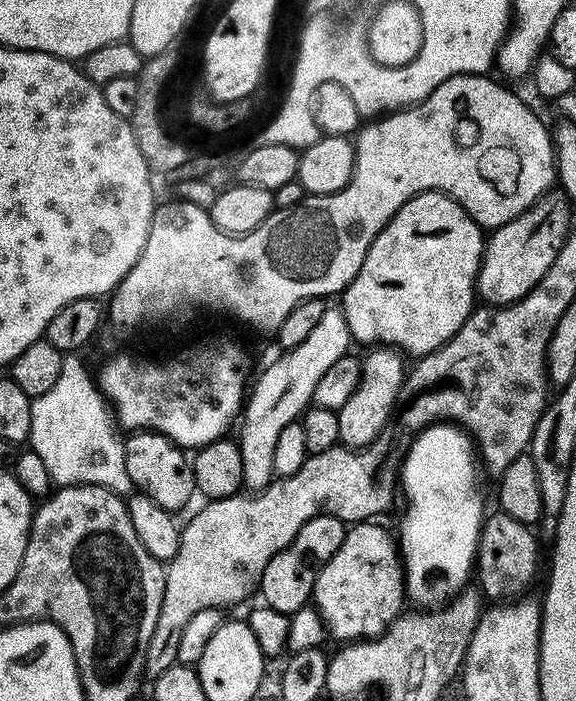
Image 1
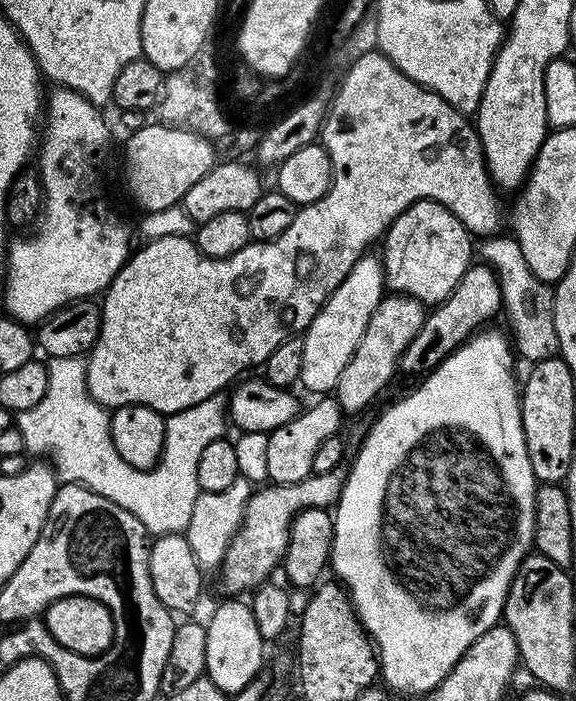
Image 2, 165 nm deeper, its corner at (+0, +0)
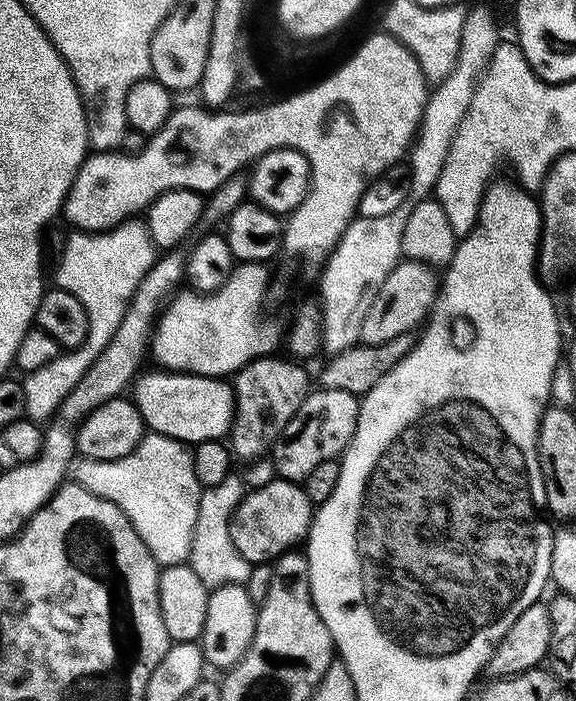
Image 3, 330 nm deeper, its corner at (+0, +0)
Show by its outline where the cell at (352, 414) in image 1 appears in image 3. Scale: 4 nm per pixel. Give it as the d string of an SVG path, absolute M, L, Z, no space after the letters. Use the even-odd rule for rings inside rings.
M401 259L399 264L386 274L386 282L378 290L378 298L370 305L366 319L362 322L359 343L381 344L390 342L390 338L398 338L398 334L419 329L427 321L436 298L440 294L441 277L436 276L437 269L431 264L423 264L417 260Z

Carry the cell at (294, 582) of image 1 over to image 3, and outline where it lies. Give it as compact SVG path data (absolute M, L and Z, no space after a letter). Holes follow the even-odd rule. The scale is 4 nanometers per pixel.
M272 478L269 484L256 488L247 493L241 504L234 510L232 521L229 524L230 538L233 539L235 550L242 558L249 561L252 566L269 563L273 558L281 556L284 552L293 551L297 546L303 545L308 539L308 531L312 529L314 505L310 497L304 492L299 483L291 480Z

